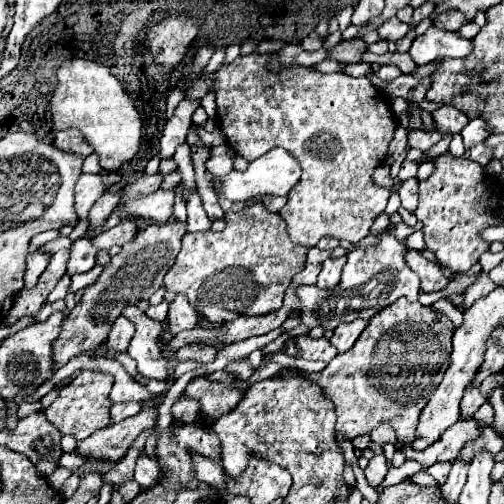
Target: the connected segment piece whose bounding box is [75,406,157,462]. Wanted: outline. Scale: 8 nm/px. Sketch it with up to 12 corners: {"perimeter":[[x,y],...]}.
{"perimeter":[[143,406],[77,444],[89,460],[121,460],[129,444],[157,422]]}

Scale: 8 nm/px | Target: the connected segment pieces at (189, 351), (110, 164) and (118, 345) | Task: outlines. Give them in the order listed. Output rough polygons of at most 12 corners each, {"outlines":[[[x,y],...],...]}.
{"outlines":[[[187,344],[175,352],[179,362],[213,362],[217,348]],[[71,58],[51,96],[55,130],[77,128],[113,172],[143,122],[99,62]],[[121,316],[113,322],[107,348],[125,352],[133,338],[133,322]]]}

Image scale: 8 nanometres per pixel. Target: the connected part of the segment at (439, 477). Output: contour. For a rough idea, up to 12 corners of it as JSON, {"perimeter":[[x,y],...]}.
{"perimeter":[[437,462],[427,468],[431,474],[443,486],[449,476],[451,462]]}

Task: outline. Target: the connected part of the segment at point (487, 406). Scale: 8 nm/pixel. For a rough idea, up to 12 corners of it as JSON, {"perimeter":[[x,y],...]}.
{"perimeter":[[488,400],[474,414],[483,428],[493,424],[494,410]]}

